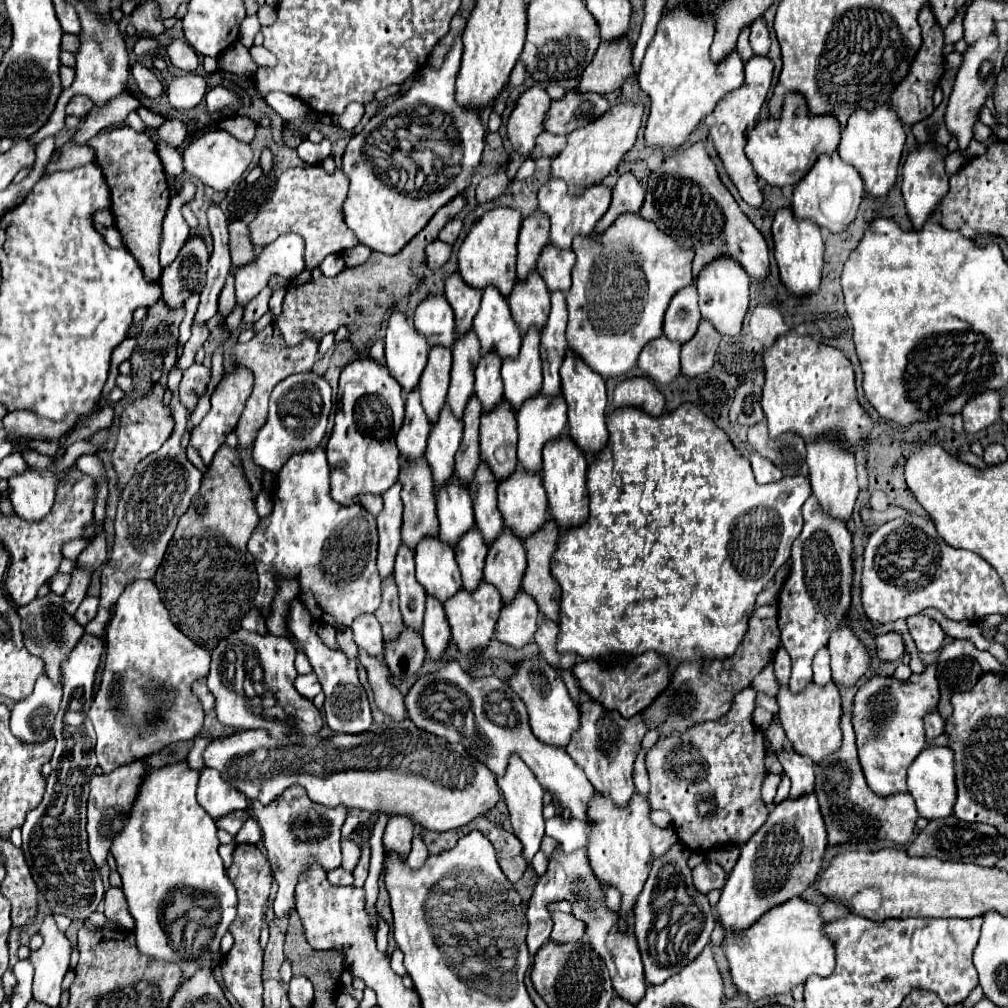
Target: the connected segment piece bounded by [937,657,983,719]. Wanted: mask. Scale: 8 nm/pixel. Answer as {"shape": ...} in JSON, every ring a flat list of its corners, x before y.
{"shape":[[957,657,951,661,943,661,937,665,937,679,941,687,941,701,939,701,939,715,949,719,953,713,951,695,957,691,971,691,979,677,983,675,977,659,973,657]]}

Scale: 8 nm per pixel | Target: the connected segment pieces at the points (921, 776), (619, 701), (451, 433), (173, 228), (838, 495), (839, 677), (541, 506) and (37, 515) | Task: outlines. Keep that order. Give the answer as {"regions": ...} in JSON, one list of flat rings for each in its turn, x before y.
{"regions":[[[927,747,919,753,919,757,911,763,907,771,907,787,915,799,919,815,927,821,941,819,953,813,953,805,957,801,957,785,955,785,955,765,953,765,953,749,951,747]],[[643,653,635,659,617,659,615,665,603,669,595,665,595,661,583,661,573,667,573,675,577,677,579,687,593,699,599,701,605,709,615,709,623,717,639,715,657,695,663,685,667,685,667,677,671,677,671,671,667,667,667,661,655,653]],[[441,409,437,425,429,433,425,459,431,467,435,489,443,489,453,475,453,459,463,437,463,421,451,417,451,409]],[[185,181,181,195,171,197,167,215,163,219,163,229,161,229,161,245,159,245,161,269,165,269,177,257,179,249,189,237,189,225,181,217,181,205,185,205,193,195,195,195,195,185,191,181]],[[819,439,815,443,807,443,807,467,809,467,809,479,811,479,811,491,817,497,821,509,839,519,847,521,851,519,853,505,859,493,857,485,857,473,855,473,855,457,847,451,843,451,841,443,835,439]],[[841,629,829,641,833,681,843,687,853,687,871,667,871,653,859,637,849,629]],[[517,469,509,479,499,485,499,511,505,521,505,529,513,531,521,541,537,533,547,517,547,495,541,477,531,477]],[[27,471,9,479,7,495,21,519,41,521,53,507,55,479,51,473,39,475,37,471]]]}

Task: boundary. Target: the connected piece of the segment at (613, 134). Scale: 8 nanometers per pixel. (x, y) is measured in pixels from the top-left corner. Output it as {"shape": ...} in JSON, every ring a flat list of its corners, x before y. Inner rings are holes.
{"shape":[[619,103,613,105,609,113,599,117,599,121,593,121,583,129,575,129,575,133,567,135,565,149,551,161,549,177,565,181,571,197,581,195,591,185,603,183,603,179,619,167,623,155,633,147,637,131,641,127,641,117,643,117,643,105]]}

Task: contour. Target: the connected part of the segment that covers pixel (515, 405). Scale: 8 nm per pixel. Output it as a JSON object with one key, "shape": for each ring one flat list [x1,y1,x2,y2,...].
{"shape":[[535,329,523,337,519,357,503,361,501,377,505,383,505,401,513,411,517,411,527,399,539,395,543,377,539,359,539,335]]}

